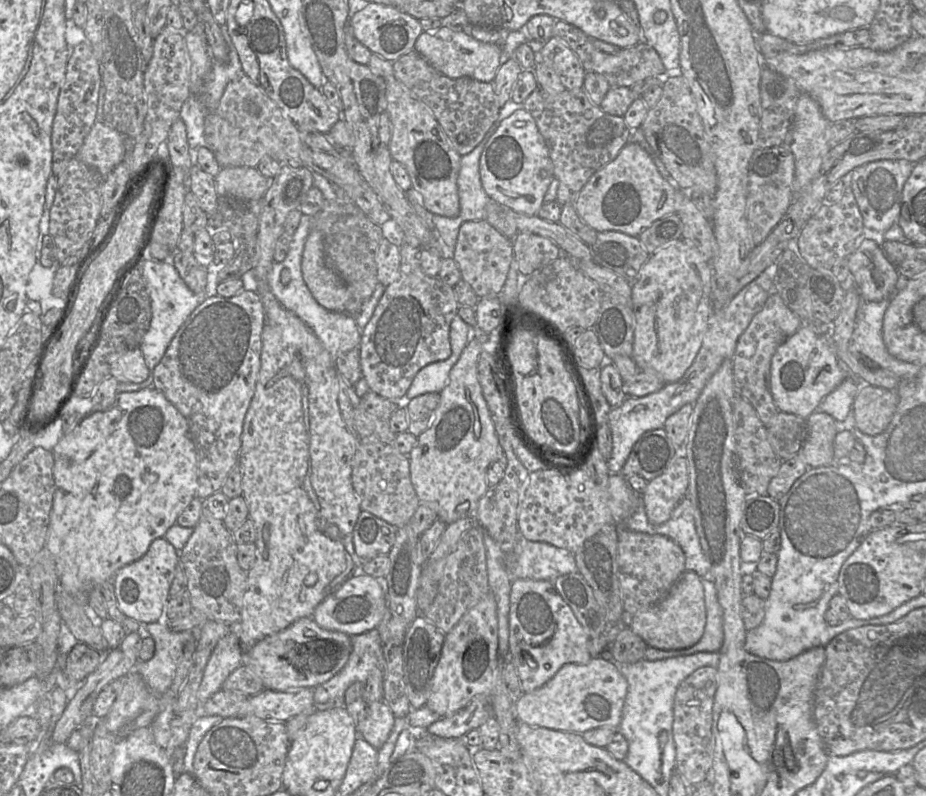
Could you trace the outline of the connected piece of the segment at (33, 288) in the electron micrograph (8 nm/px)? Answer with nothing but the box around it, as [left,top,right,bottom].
[27,261,63,314]

